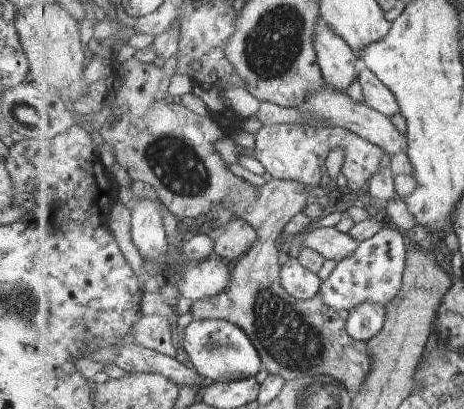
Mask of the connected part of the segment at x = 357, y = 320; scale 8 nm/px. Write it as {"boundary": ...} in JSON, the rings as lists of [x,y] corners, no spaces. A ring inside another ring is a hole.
{"boundary":[[[364,302],[347,313],[347,330],[357,340],[370,341],[384,327],[387,306],[380,302]]]}

